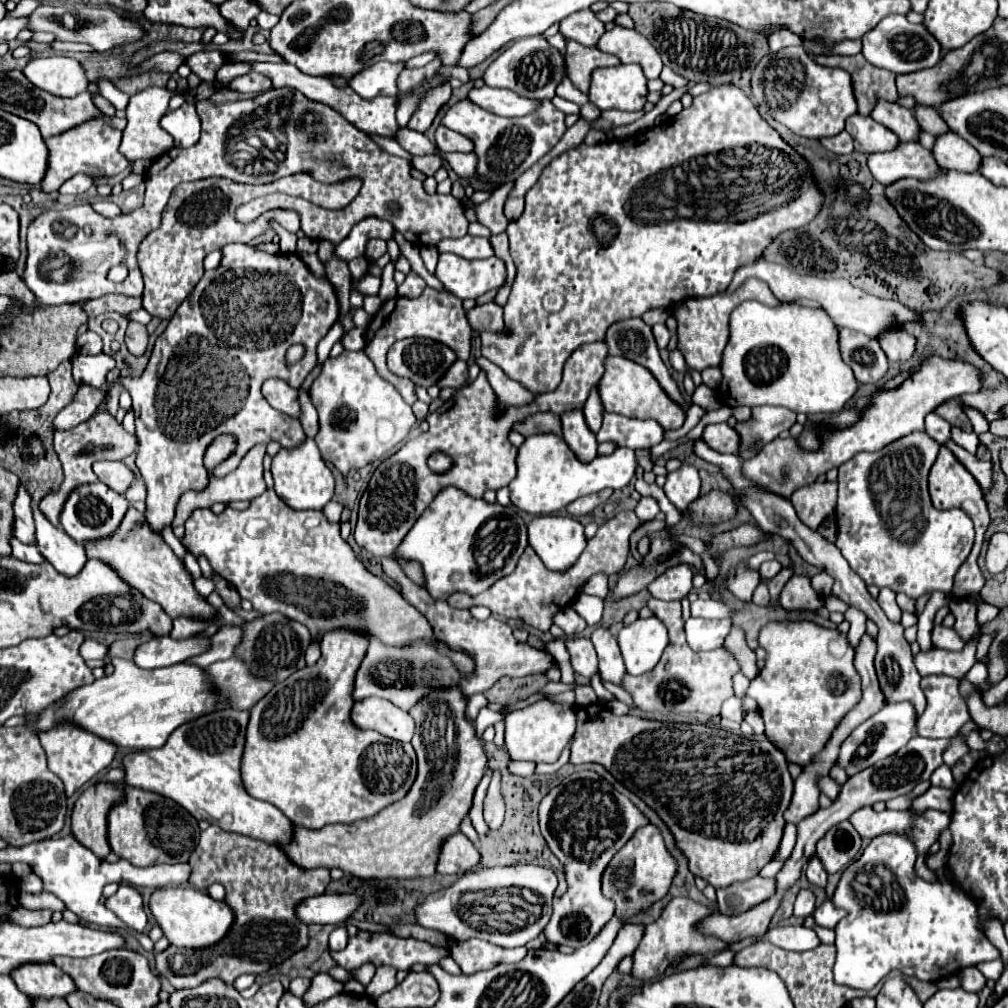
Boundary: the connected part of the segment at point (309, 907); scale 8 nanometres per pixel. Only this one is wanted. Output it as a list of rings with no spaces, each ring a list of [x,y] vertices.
[[[323,893],[317,897],[309,897],[297,907],[297,915],[303,923],[311,925],[339,925],[347,921],[353,911],[361,905],[361,897],[351,893],[351,895],[341,895],[341,893]]]

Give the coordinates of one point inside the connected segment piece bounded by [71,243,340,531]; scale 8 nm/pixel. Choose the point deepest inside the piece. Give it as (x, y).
(243, 324)

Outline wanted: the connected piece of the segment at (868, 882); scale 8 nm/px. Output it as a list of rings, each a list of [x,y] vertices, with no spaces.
[[[885,833],[875,837],[851,867],[841,875],[839,887],[833,895],[833,903],[847,909],[849,915],[841,919],[835,927],[837,939],[837,961],[833,969],[833,979],[839,985],[869,991],[873,989],[891,969],[903,971],[907,977],[917,977],[921,981],[937,981],[965,967],[973,967],[981,961],[991,961],[999,957],[999,951],[985,939],[977,927],[977,905],[957,889],[953,883],[929,883],[915,875],[917,849],[907,833]]]

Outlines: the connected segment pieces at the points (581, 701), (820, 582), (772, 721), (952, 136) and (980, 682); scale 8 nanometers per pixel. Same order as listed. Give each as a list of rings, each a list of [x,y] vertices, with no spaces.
[[[576,686],[574,688],[577,705],[591,705],[598,701],[598,698],[591,686]]]
[[[817,573],[817,575],[813,575],[813,577],[811,577],[811,583],[813,583],[813,589],[815,589],[819,595],[827,597],[827,595],[831,593],[833,579],[831,579],[829,575],[825,575],[825,573]]]
[[[767,623],[759,633],[759,643],[767,651],[765,667],[759,677],[751,681],[749,695],[757,701],[761,717],[765,721],[765,737],[785,753],[789,763],[807,765],[813,755],[817,755],[839,721],[847,715],[851,707],[861,699],[859,673],[853,665],[853,649],[847,643],[847,635],[841,635],[837,629],[821,629],[815,623]]]
[[[951,131],[935,137],[931,153],[939,163],[939,167],[943,169],[973,173],[981,165],[981,155],[977,153],[977,149],[965,143],[965,139],[961,139],[957,133],[951,133]]]
[[[975,663],[975,665],[971,667],[971,671],[967,673],[967,679],[969,679],[973,685],[977,685],[977,687],[985,689],[985,685],[989,685],[987,665],[983,665],[983,663]]]

